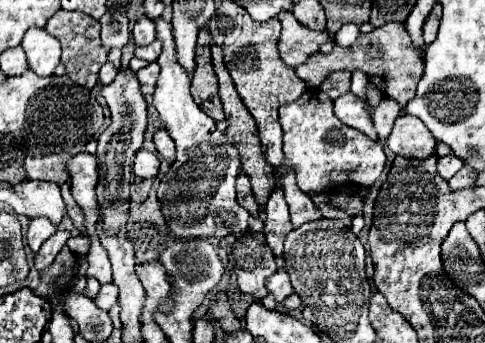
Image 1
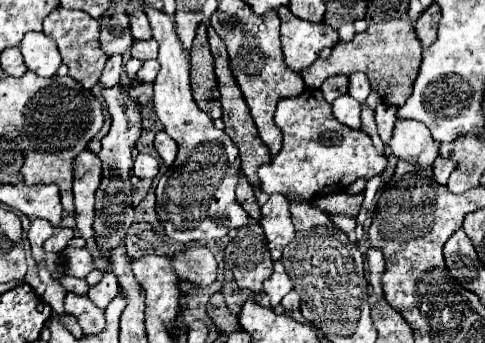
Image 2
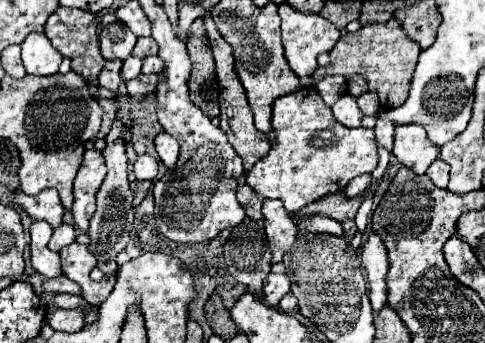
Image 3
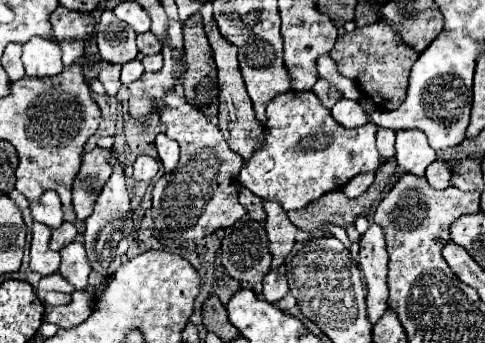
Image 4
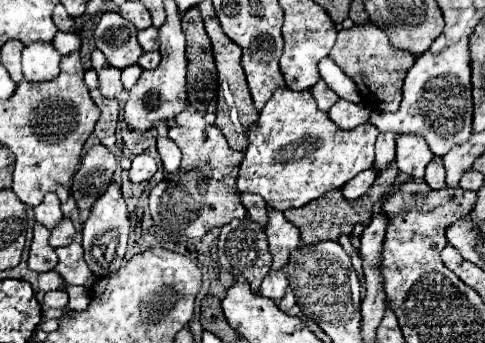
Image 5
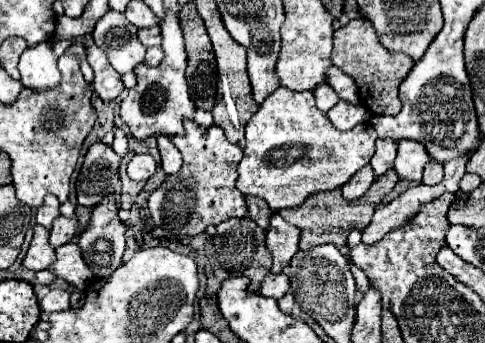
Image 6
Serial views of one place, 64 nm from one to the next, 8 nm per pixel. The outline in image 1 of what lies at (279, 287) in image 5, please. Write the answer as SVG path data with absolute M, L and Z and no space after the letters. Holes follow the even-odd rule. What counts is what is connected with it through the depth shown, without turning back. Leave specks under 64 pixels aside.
M278 270L274 276L270 276L266 280L266 288L268 288L270 294L274 294L276 302L282 302L286 296L290 296L294 292L294 288L290 284L290 278L284 270Z

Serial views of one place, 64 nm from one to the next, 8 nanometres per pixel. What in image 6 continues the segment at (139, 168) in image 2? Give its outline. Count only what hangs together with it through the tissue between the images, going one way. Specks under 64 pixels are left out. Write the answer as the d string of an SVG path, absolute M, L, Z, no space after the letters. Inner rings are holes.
M134 154L128 162L128 176L130 180L148 180L156 172L156 162L148 154Z

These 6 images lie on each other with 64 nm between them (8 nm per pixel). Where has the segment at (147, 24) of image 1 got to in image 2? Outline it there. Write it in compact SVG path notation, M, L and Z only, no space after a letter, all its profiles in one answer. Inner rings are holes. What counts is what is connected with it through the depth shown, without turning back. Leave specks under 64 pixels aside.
M138 8L130 16L130 30L132 30L134 40L150 40L152 38L152 28L150 28L150 22L148 22L142 8Z

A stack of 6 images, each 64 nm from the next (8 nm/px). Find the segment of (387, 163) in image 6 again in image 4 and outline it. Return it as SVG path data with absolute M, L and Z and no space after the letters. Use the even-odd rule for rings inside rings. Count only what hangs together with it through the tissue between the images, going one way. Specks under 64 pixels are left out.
M378 128L378 134L376 134L378 152L388 160L394 156L394 134L396 132L390 128Z

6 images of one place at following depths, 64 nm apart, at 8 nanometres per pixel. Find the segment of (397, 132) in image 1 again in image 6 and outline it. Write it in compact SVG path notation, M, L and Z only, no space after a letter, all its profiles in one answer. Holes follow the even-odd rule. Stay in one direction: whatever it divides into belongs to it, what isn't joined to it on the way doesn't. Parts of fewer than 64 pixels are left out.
M398 140L396 172L402 180L420 182L426 162L430 162L430 154L426 152L424 144L416 140Z

